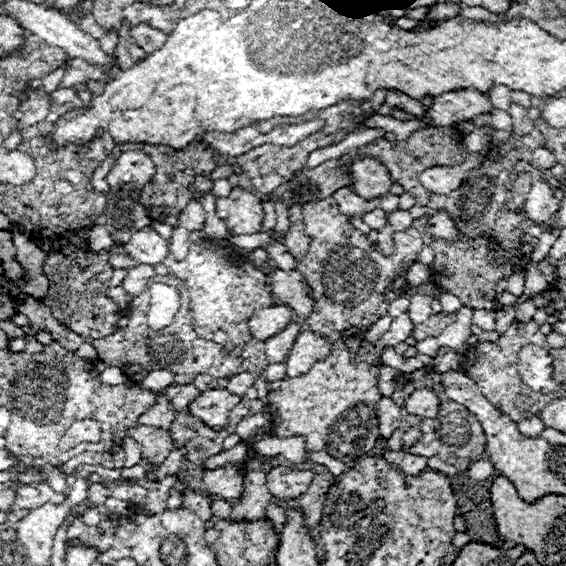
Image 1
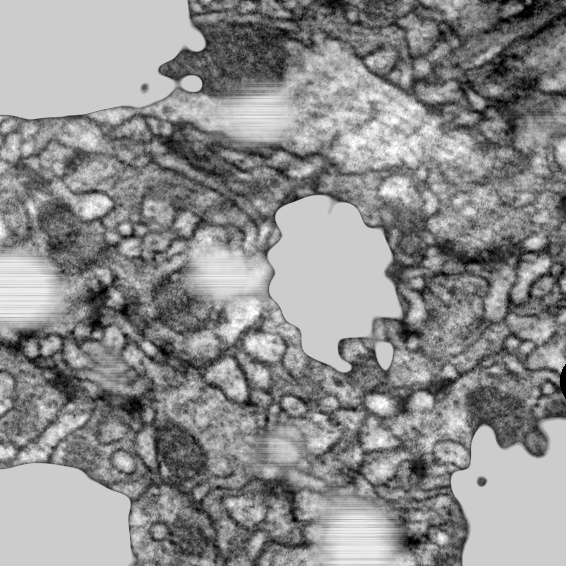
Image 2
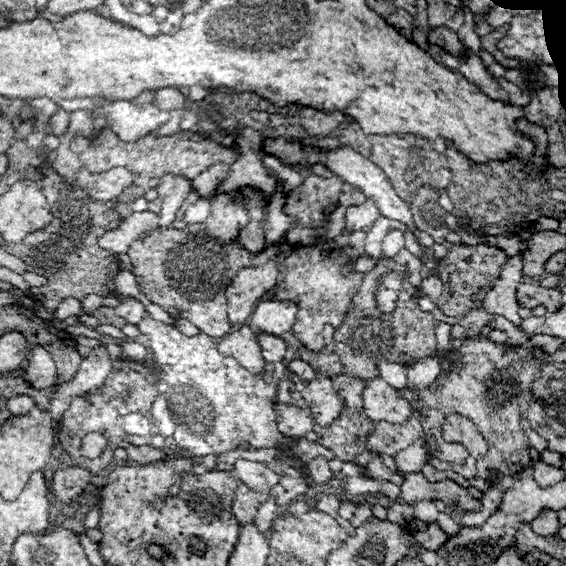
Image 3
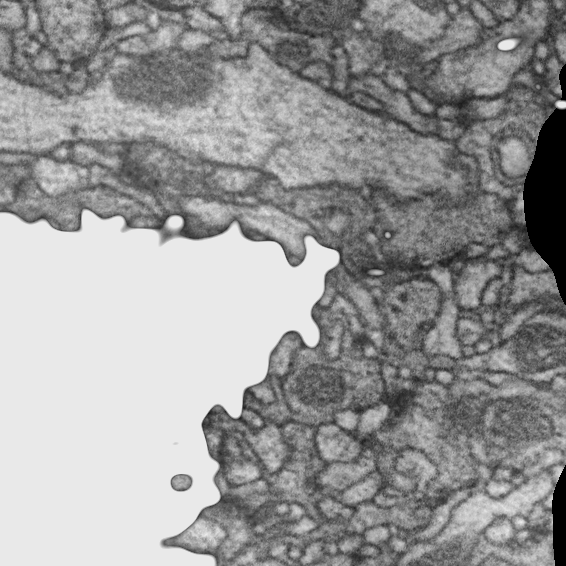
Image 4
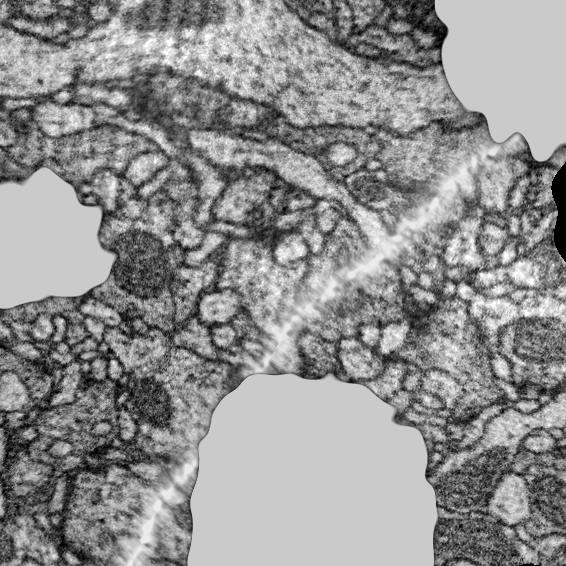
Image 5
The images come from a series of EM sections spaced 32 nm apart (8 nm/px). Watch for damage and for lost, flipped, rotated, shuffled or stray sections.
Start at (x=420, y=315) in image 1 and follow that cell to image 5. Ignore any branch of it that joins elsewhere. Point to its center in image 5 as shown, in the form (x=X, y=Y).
(x=97, y=330)

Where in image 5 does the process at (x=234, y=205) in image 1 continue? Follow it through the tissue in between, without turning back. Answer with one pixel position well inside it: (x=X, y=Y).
(x=241, y=202)

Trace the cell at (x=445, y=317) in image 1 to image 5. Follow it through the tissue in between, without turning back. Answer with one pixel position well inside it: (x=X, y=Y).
(x=74, y=335)

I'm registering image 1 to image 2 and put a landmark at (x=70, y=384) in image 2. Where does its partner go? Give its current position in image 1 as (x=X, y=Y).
(x=463, y=358)

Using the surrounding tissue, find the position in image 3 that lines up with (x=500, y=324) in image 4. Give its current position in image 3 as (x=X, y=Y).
(x=559, y=291)

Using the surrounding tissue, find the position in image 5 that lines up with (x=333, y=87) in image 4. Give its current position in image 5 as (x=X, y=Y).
(x=338, y=39)

